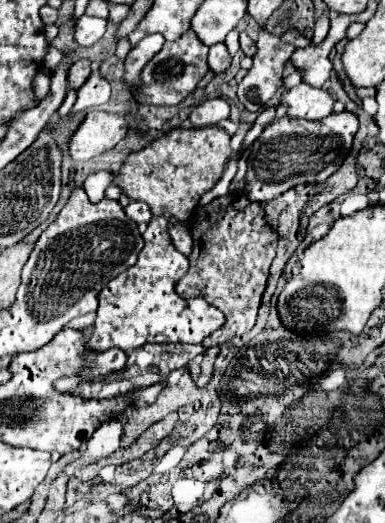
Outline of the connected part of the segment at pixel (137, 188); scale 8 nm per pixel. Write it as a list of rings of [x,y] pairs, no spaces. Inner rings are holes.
[[[207,126],[207,128],[175,128],[167,134],[163,134],[161,138],[157,138],[155,142],[151,142],[149,146],[145,146],[139,152],[133,152],[129,156],[129,160],[123,164],[121,172],[115,176],[115,184],[131,198],[131,200],[141,200],[145,204],[149,204],[153,216],[165,216],[165,212],[169,216],[179,218],[181,222],[185,222],[191,212],[195,210],[199,198],[211,190],[217,180],[223,176],[223,170],[231,158],[233,150],[231,150],[231,136],[221,128],[221,126]]]

